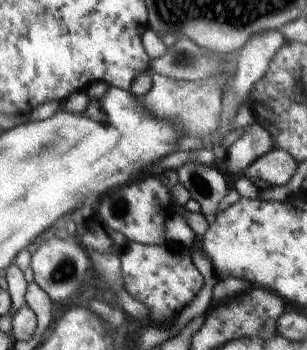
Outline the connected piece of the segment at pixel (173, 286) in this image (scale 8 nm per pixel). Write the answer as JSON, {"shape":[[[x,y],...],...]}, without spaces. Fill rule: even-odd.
{"shape":[[[127,240],[118,253],[125,289],[134,296],[134,300],[150,310],[156,322],[170,320],[176,312],[182,312],[196,298],[204,284],[202,274],[190,260],[191,251],[184,246],[169,243],[152,246]],[[170,264],[178,264],[178,274],[170,268]]]}

